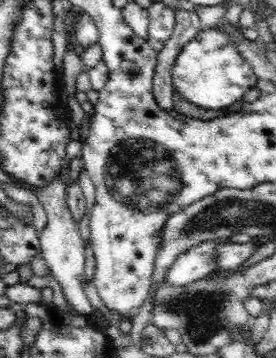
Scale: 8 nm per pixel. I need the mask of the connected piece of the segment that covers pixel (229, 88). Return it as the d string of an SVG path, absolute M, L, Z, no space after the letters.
M225 21L200 29L178 53L172 67L173 86L188 102L206 110L224 109L241 100L260 78L238 49L241 27Z

